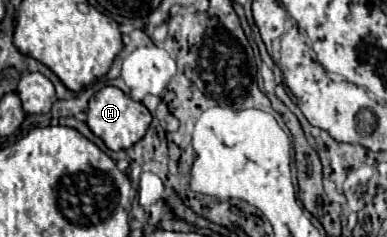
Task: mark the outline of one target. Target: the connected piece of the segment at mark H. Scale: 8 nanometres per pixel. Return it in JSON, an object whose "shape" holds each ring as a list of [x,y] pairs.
{"shape":[[[105,86],[104,89],[100,89],[92,99],[90,99],[90,107],[86,111],[86,123],[90,127],[90,131],[100,137],[104,141],[104,145],[112,151],[120,151],[120,149],[128,149],[132,147],[134,143],[138,143],[150,121],[152,121],[152,115],[150,111],[138,103],[138,101],[132,101],[128,95],[124,95],[118,87]]]}

